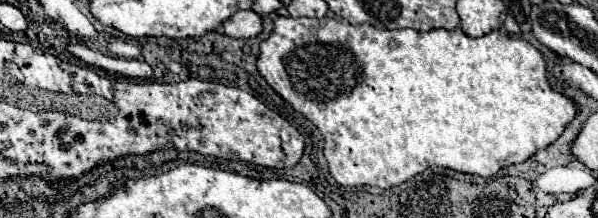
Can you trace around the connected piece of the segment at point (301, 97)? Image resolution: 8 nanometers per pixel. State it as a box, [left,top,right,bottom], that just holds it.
[258,17,580,189]

